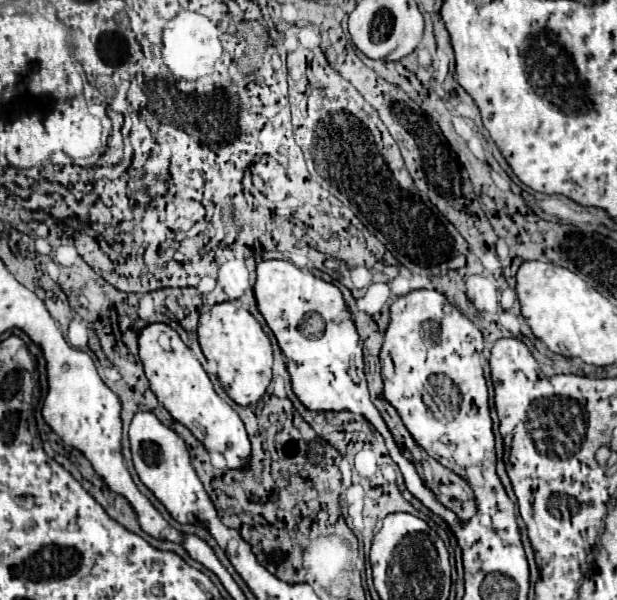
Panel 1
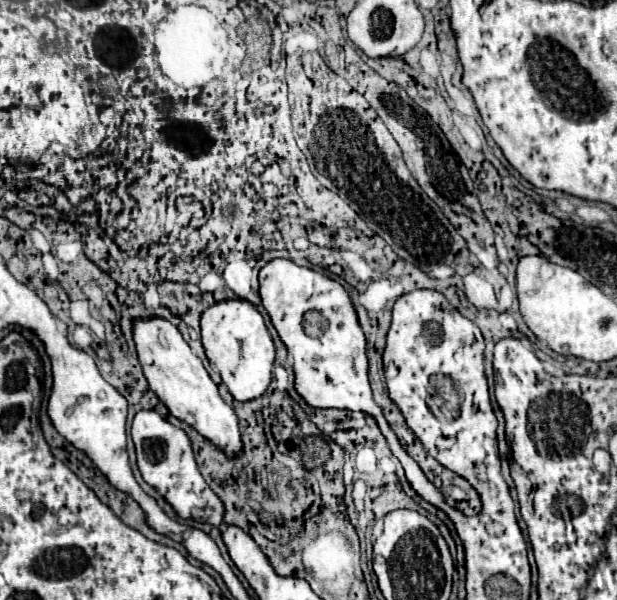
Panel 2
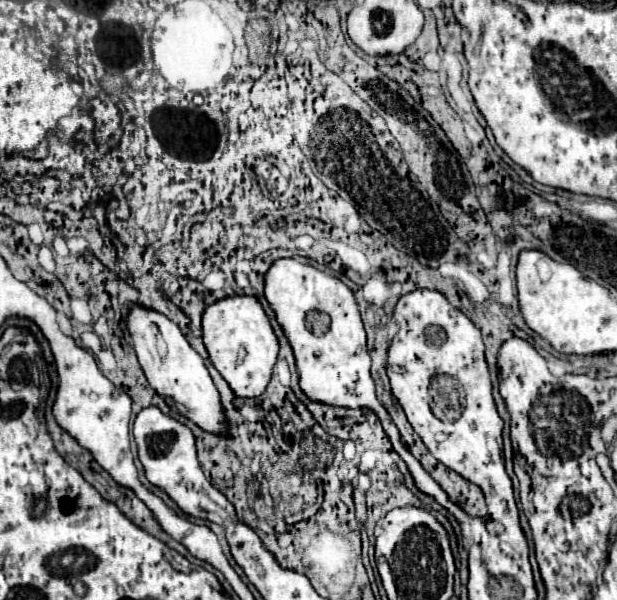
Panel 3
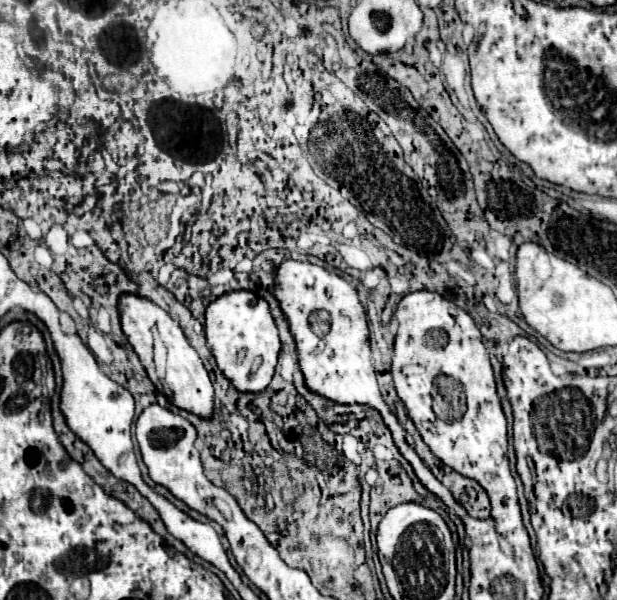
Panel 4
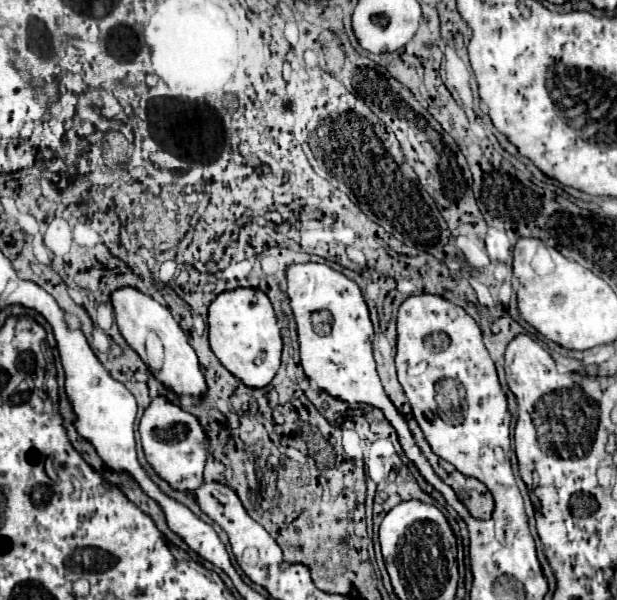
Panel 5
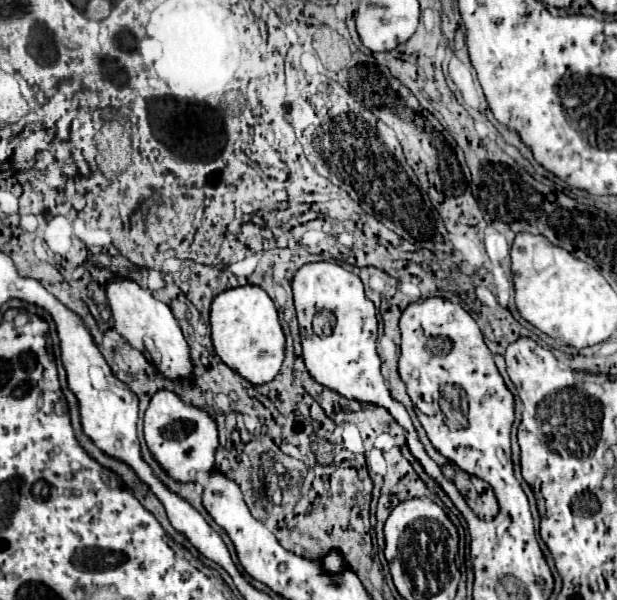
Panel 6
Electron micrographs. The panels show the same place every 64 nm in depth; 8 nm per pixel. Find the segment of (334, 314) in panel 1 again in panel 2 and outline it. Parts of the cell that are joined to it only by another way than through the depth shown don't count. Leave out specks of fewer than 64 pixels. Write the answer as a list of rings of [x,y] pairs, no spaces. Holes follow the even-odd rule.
[[[272,260],[260,270],[260,296],[262,304],[270,316],[302,316],[302,360],[294,360],[296,390],[312,408],[340,408],[340,410],[362,410],[376,418],[382,434],[386,436],[392,454],[402,462],[406,478],[412,488],[436,508],[442,508],[456,528],[502,528],[502,524],[482,524],[482,514],[462,516],[462,512],[452,512],[438,488],[424,476],[420,466],[406,454],[400,446],[394,430],[386,422],[382,408],[372,398],[372,388],[368,382],[368,358],[366,358],[366,338],[360,330],[360,322],[352,300],[344,286],[322,272],[306,266],[298,266],[292,260]]]

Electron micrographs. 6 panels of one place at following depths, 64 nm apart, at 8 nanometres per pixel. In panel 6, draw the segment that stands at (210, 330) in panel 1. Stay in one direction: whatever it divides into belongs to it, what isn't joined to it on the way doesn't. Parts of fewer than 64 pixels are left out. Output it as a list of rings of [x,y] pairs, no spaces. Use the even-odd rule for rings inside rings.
[[[238,286],[220,292],[210,312],[212,342],[224,364],[234,368],[252,384],[270,382],[284,360],[284,330],[272,298],[260,286]]]

